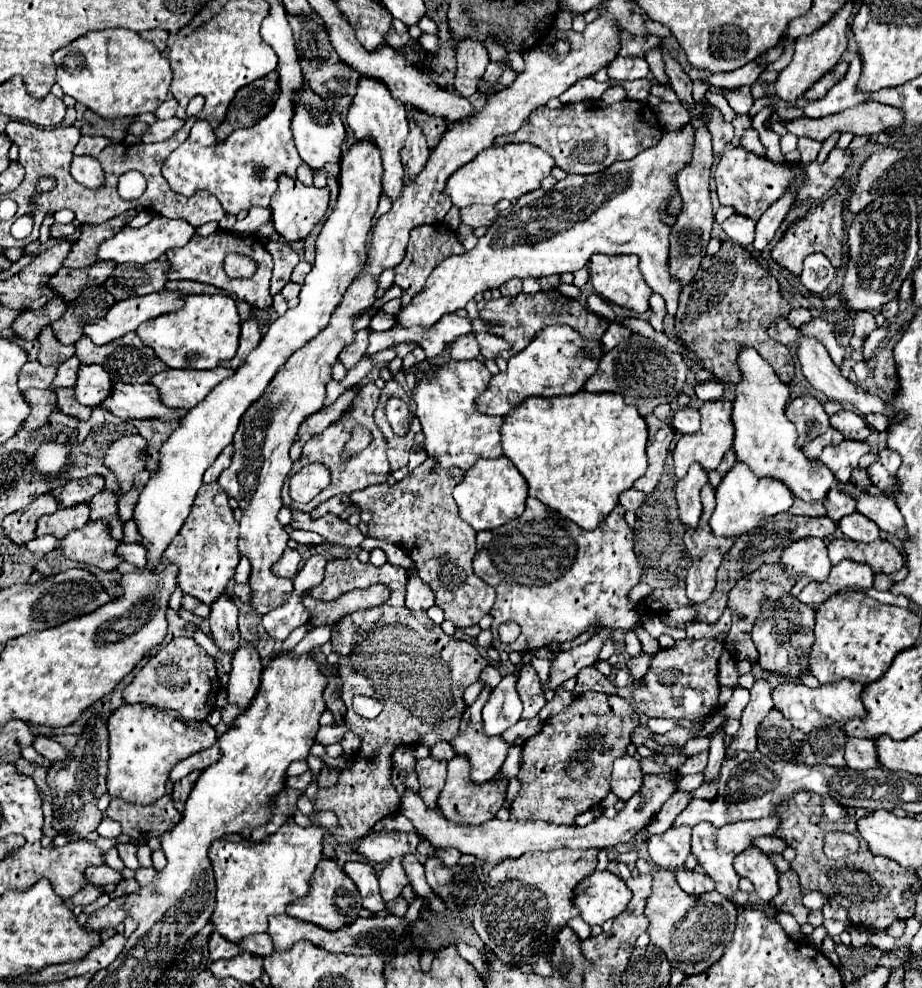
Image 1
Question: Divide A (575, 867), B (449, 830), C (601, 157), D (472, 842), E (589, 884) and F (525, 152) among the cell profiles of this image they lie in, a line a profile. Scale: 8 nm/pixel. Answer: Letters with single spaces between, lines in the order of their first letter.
A
B D
C
E
F

